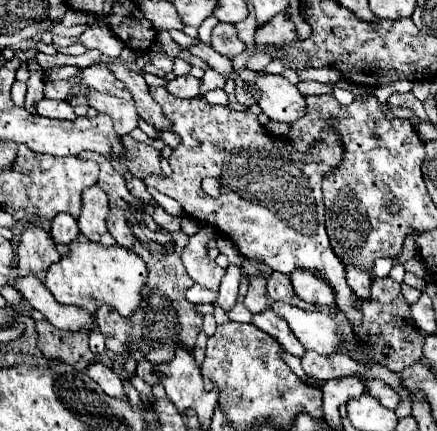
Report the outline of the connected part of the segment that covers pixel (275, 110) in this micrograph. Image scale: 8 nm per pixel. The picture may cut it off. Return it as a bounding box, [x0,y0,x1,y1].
[252,74,306,124]

